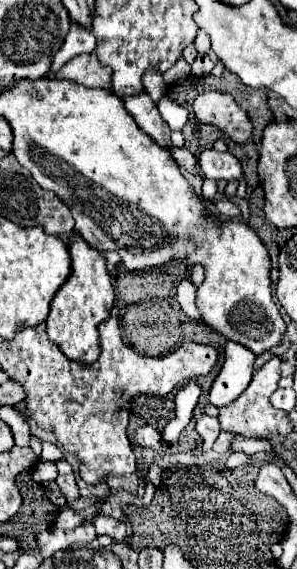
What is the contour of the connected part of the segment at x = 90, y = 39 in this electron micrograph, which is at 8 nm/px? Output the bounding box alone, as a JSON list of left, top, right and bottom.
[51,27,95,73]

